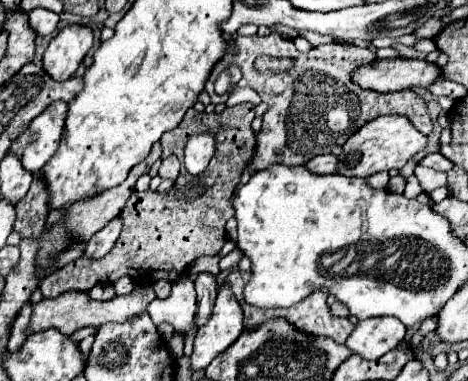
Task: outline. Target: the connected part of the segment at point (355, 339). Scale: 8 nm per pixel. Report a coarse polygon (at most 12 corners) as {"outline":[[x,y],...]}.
{"outline":[[398,318],[360,320],[346,346],[378,360],[406,338]]}

